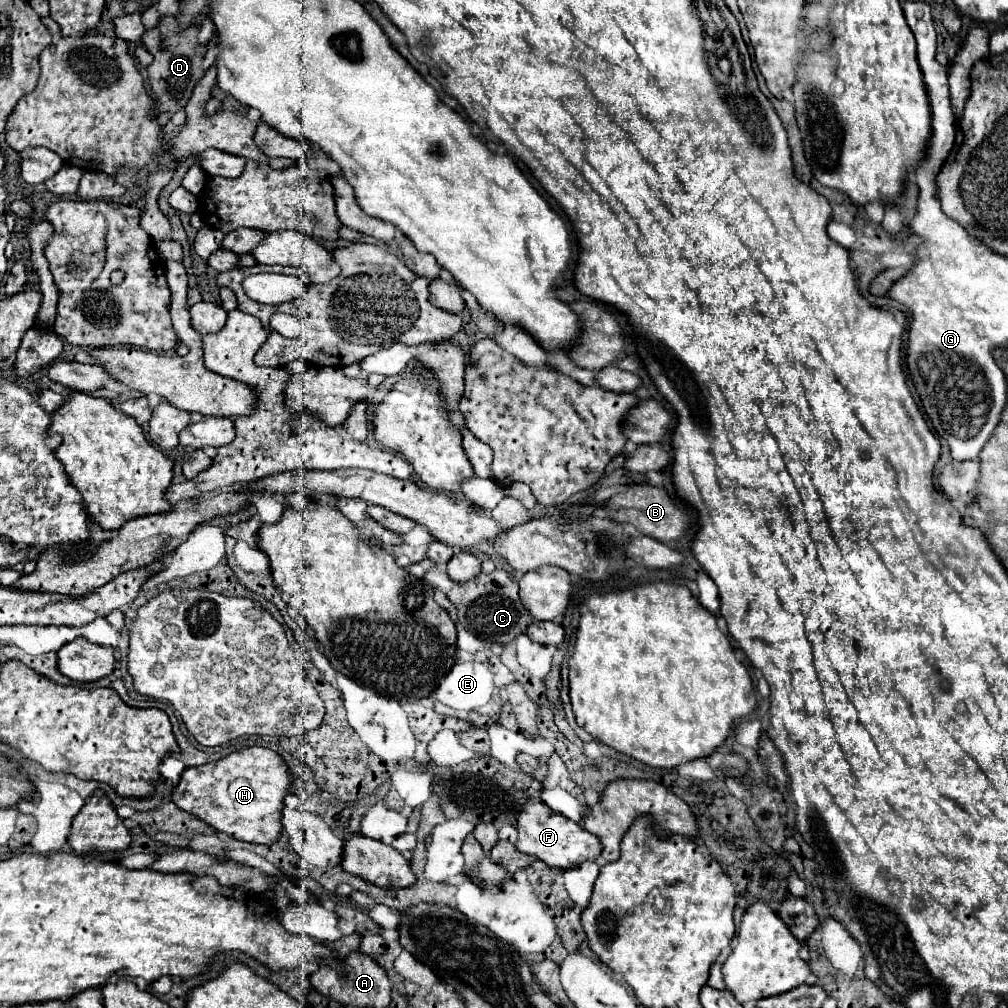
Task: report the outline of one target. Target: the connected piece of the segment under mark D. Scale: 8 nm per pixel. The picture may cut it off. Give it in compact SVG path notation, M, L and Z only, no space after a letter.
M177 14L163 16L155 28L145 30L141 42L149 48L149 52L155 58L153 64L147 68L149 84L151 84L153 94L155 94L155 114L177 112L177 110L185 108L195 84L203 78L203 74L205 74L205 70L201 68L203 54L197 52L197 48L203 48L197 40L199 30L201 30L199 24L191 24L189 28L181 28Z

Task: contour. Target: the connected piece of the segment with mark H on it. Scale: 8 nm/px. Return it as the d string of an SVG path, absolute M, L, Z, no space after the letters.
M251 746L209 764L185 768L179 784L173 788L173 800L179 808L199 816L219 832L245 842L271 844L279 838L283 798L291 784L293 780L279 754Z

